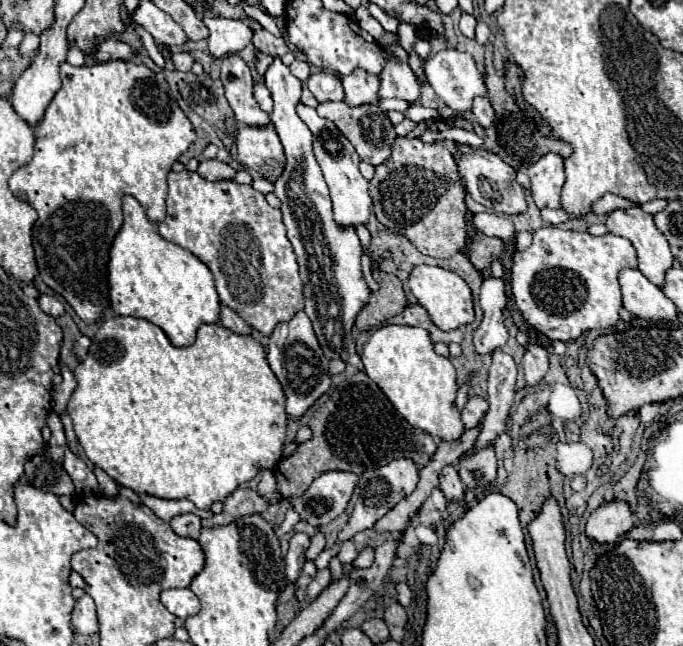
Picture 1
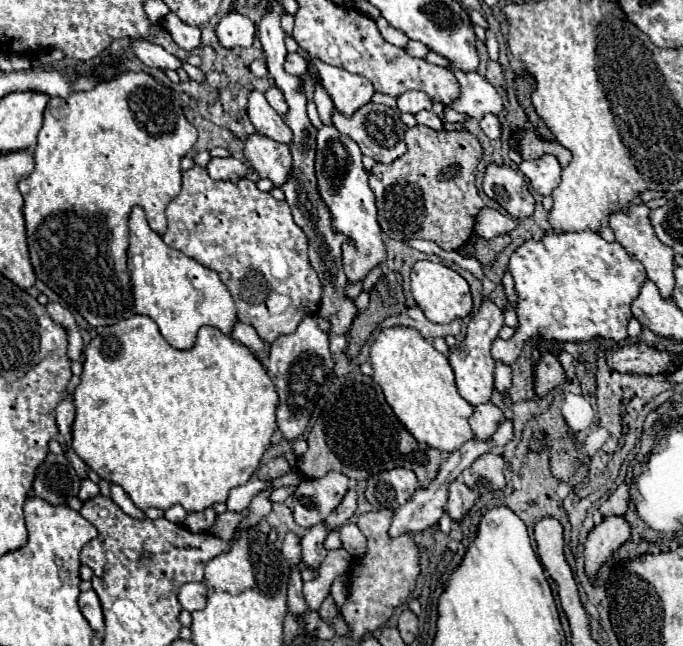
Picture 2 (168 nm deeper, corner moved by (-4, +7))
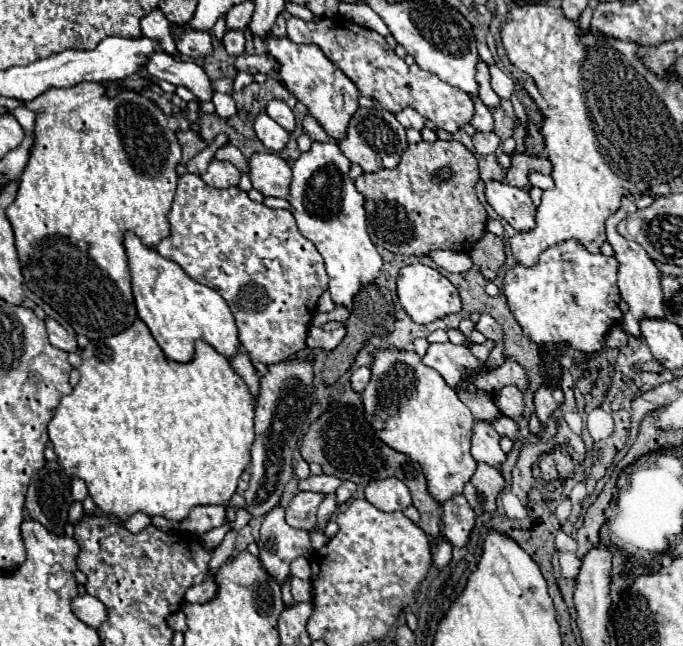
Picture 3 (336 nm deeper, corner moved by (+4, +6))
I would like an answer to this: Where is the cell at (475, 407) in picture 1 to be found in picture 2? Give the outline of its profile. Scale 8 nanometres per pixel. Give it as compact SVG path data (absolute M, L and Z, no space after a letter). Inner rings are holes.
M488 402L488 404L480 404L474 408L470 426L478 440L492 440L494 432L502 424L502 420L504 420L502 410L498 406L494 406L492 402Z

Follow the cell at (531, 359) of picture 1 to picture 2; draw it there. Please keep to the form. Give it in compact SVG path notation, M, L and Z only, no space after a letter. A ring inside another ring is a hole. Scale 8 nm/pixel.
M542 354L536 366L536 394L540 398L546 398L550 390L554 390L556 386L562 386L564 382L566 382L566 374L558 358L552 354Z

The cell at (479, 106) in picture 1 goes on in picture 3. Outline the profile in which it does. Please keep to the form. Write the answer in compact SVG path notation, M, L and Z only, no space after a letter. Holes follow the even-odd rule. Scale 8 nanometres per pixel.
M476 131L474 133L474 147L476 147L476 153L480 155L488 155L488 153L494 153L500 145L500 137L494 133L494 131L488 131L488 133L480 133Z

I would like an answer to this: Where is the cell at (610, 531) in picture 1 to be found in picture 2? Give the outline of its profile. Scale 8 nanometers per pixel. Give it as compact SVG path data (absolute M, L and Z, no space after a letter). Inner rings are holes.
M620 516L604 518L590 534L584 544L586 576L596 582L602 564L630 538L630 524Z

